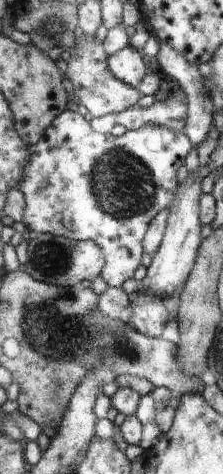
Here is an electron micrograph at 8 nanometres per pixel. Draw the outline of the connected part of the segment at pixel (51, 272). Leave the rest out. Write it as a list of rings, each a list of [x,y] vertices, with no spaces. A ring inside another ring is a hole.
[[[36,235],[28,241],[26,257],[28,261],[24,263],[24,273],[28,273],[34,281],[52,287],[74,289],[84,279],[94,281],[98,273],[102,273],[102,253],[92,243],[78,243],[78,241],[52,237],[52,235]]]

